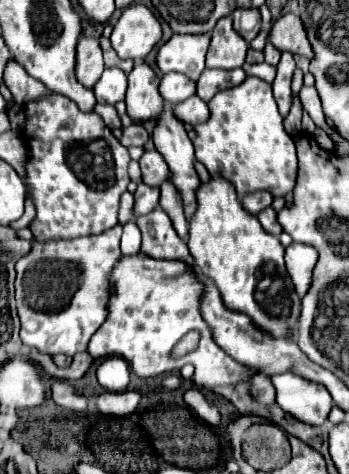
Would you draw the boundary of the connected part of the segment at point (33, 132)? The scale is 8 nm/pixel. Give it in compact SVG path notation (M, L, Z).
M60 94L42 96L22 106L26 122L22 128L22 138L28 148L28 162L24 184L28 188L30 200L36 208L36 218L30 222L30 232L34 240L48 242L48 240L72 240L80 236L94 236L102 234L104 230L118 224L118 200L120 194L126 192L130 182L128 176L128 162L130 154L128 148L114 138L112 130L106 126L102 116L92 112L82 112L72 100Z

